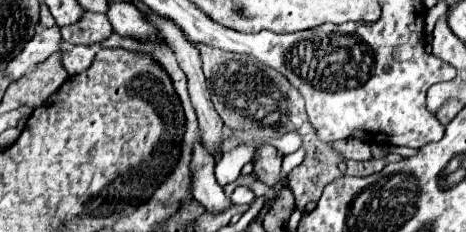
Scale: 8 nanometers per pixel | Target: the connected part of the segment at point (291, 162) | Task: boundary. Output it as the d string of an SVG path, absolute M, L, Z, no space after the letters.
M300 147L296 152L286 155L282 160L281 175L287 178L289 172L302 163L305 157L305 149Z

